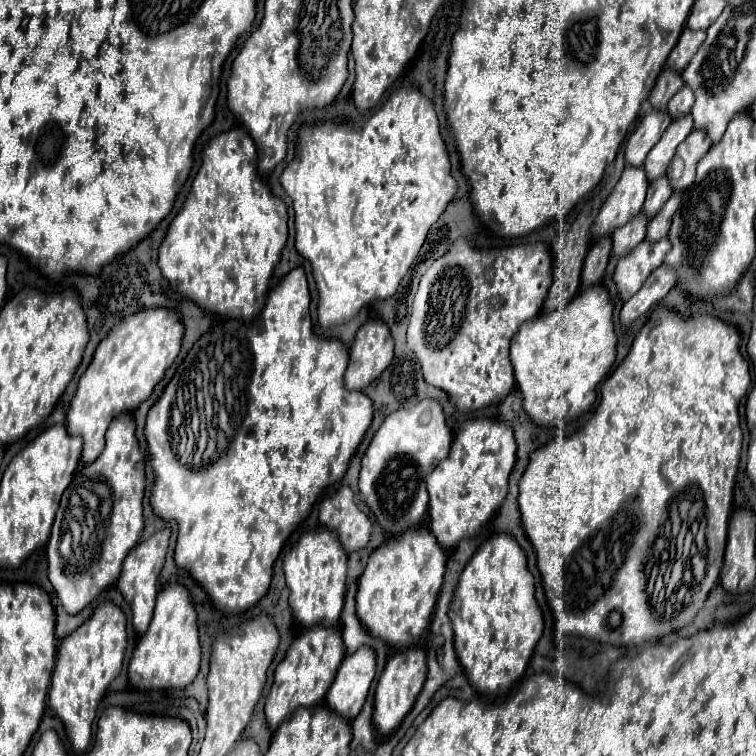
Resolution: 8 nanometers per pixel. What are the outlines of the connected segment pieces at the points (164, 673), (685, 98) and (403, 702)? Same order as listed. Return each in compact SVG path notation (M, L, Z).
M167 584L157 594L157 606L149 630L141 636L129 662L129 682L137 690L151 688L185 688L199 672L201 648L197 612L191 594L181 584Z
M685 84L667 104L667 112L671 114L671 118L681 118L687 116L691 112L693 106L693 90Z
M405 648L397 654L393 654L385 666L385 672L379 680L377 692L375 692L375 712L373 712L373 724L381 736L389 736L389 732L395 732L401 724L401 720L407 716L407 712L413 708L415 698L419 696L427 676L427 656L421 648Z

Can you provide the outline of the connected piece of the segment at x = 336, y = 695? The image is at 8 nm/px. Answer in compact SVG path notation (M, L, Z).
M359 648L341 662L341 668L325 696L325 702L341 716L353 720L365 704L369 686L375 678L373 648Z

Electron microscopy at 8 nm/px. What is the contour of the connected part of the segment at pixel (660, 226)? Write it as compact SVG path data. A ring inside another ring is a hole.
M673 192L673 196L665 202L665 208L661 208L655 214L655 218L649 220L649 224L647 224L647 238L645 240L657 242L657 240L661 240L663 236L669 234L669 228L671 228L671 222L673 222L673 216L675 216L679 204L681 204L681 194Z

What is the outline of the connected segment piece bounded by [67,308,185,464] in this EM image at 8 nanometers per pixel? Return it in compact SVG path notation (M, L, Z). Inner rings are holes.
M143 308L121 320L121 324L111 328L105 340L101 340L93 354L93 362L79 378L77 396L73 396L67 412L69 434L83 438L81 458L85 464L91 464L103 452L103 436L111 420L121 412L133 412L151 396L155 384L177 358L183 334L185 328L179 312L167 308Z

